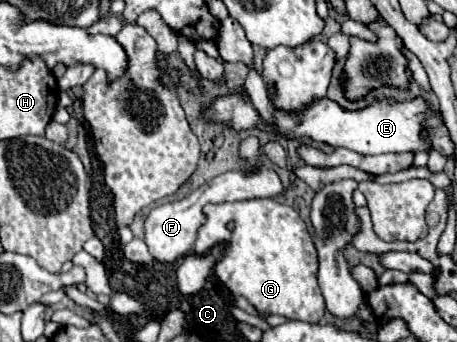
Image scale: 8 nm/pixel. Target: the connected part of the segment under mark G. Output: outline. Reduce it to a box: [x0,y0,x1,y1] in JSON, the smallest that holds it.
[195,198,325,324]

